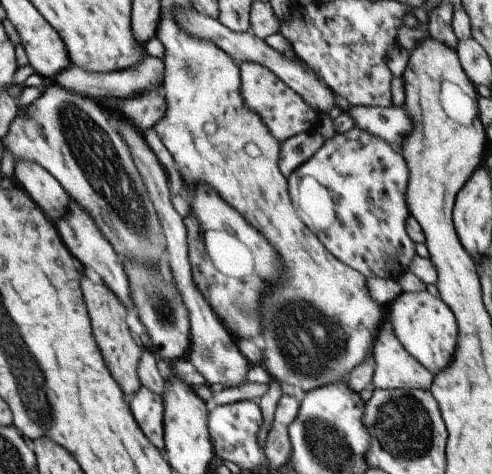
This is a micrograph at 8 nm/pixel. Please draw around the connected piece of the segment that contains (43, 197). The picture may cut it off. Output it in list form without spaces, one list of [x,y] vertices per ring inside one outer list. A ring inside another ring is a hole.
[[[16,160],[12,178],[53,222],[67,213],[69,194],[48,170],[31,160]]]

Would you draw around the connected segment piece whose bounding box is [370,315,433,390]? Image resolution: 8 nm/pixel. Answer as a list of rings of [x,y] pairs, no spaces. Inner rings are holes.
[[[388,315],[377,332],[373,355],[372,389],[430,390],[433,374],[400,344]]]

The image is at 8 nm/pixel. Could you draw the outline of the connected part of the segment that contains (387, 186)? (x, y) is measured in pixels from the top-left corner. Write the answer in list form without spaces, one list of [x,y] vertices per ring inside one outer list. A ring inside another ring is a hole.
[[[356,127],[325,140],[322,148],[287,178],[289,195],[298,216],[338,260],[365,278],[394,280],[409,270],[411,258],[416,255],[414,242],[406,232],[406,218],[411,214],[405,195],[408,181],[409,172],[400,150]]]

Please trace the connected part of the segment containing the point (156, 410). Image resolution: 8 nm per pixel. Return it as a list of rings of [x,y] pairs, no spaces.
[[[142,385],[128,400],[130,410],[142,432],[160,452],[164,452],[164,413],[161,396]]]

